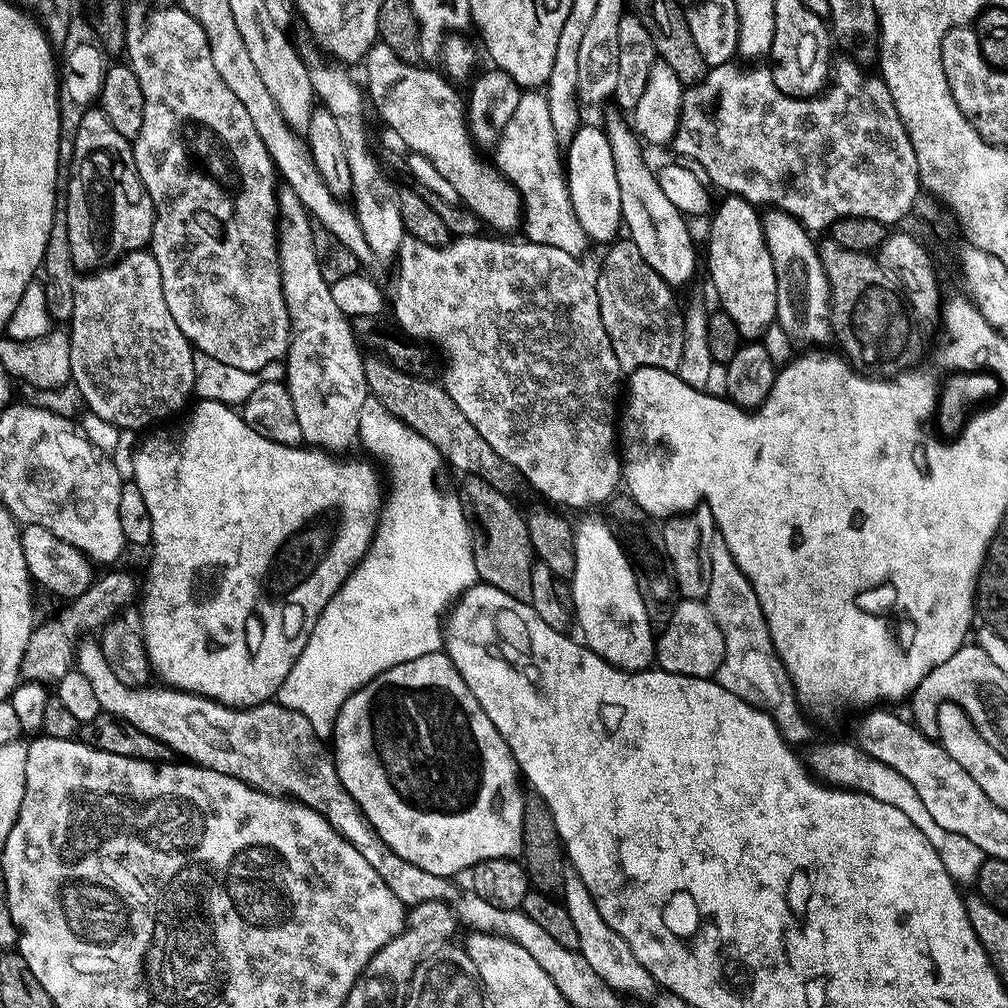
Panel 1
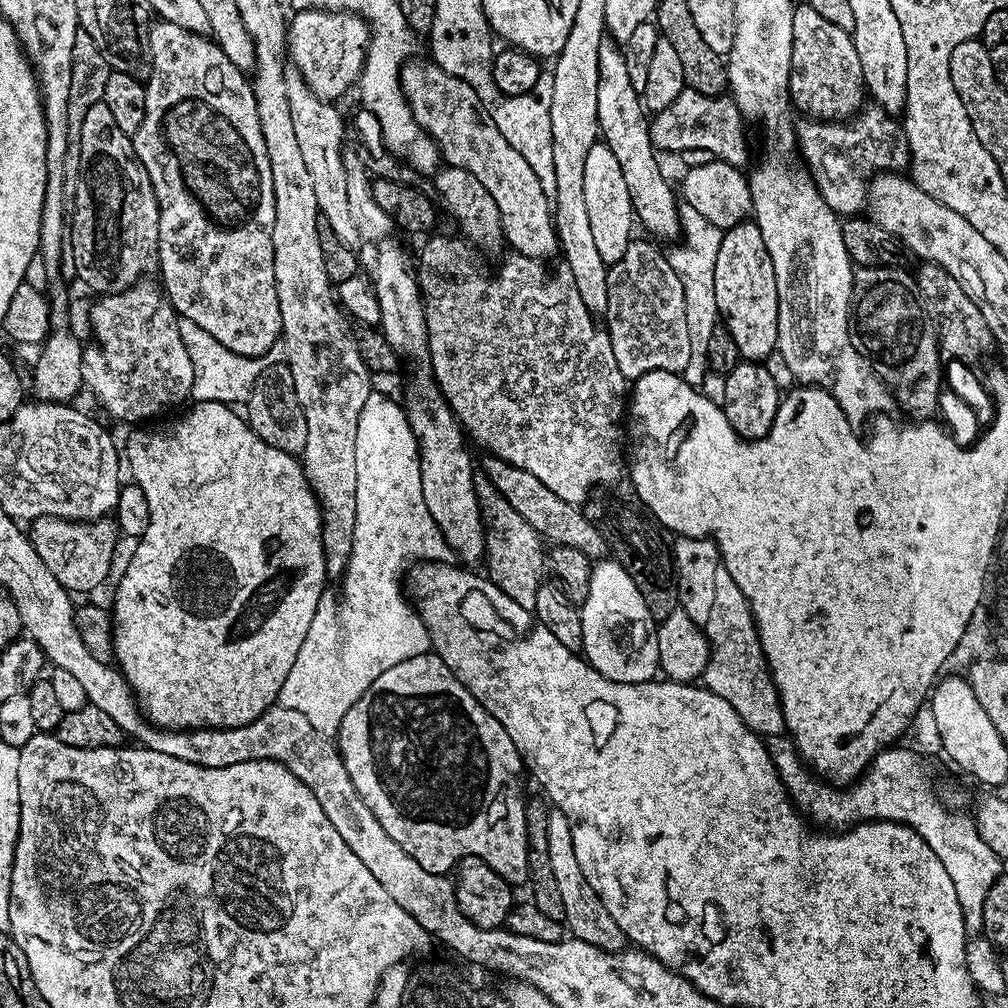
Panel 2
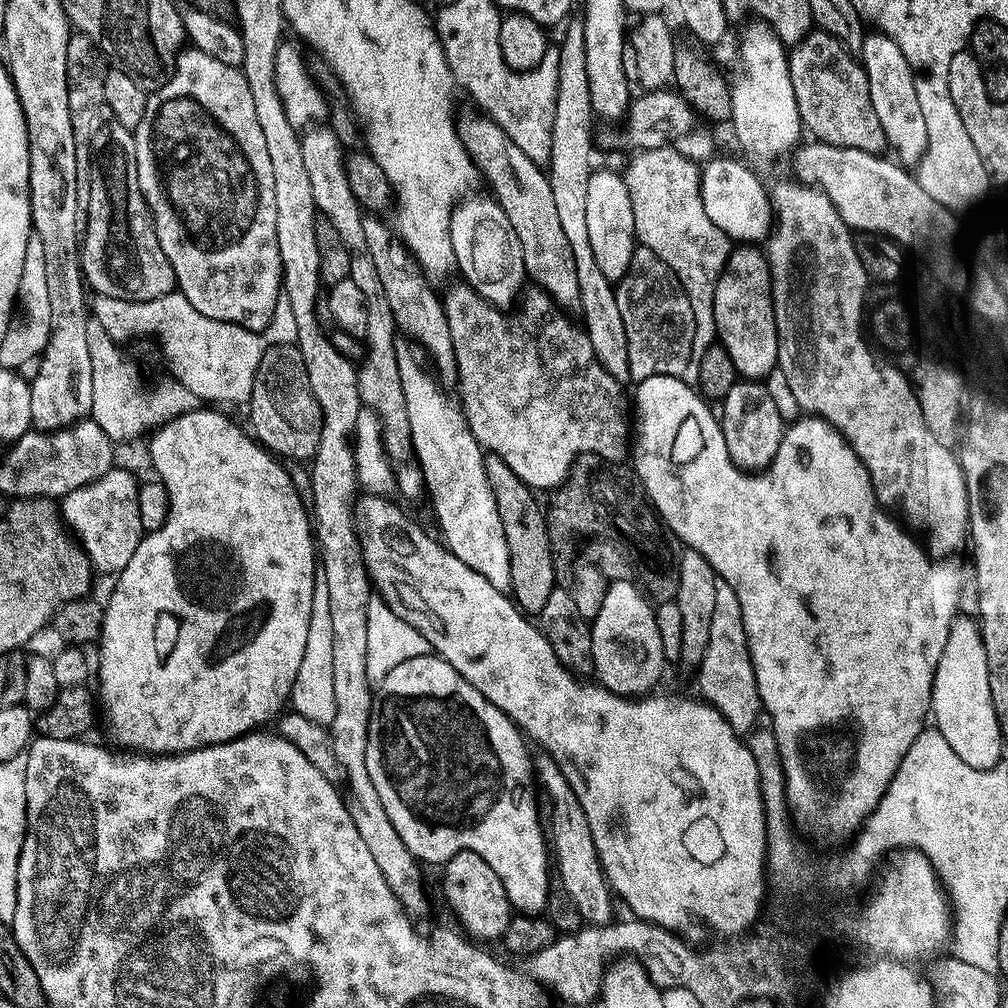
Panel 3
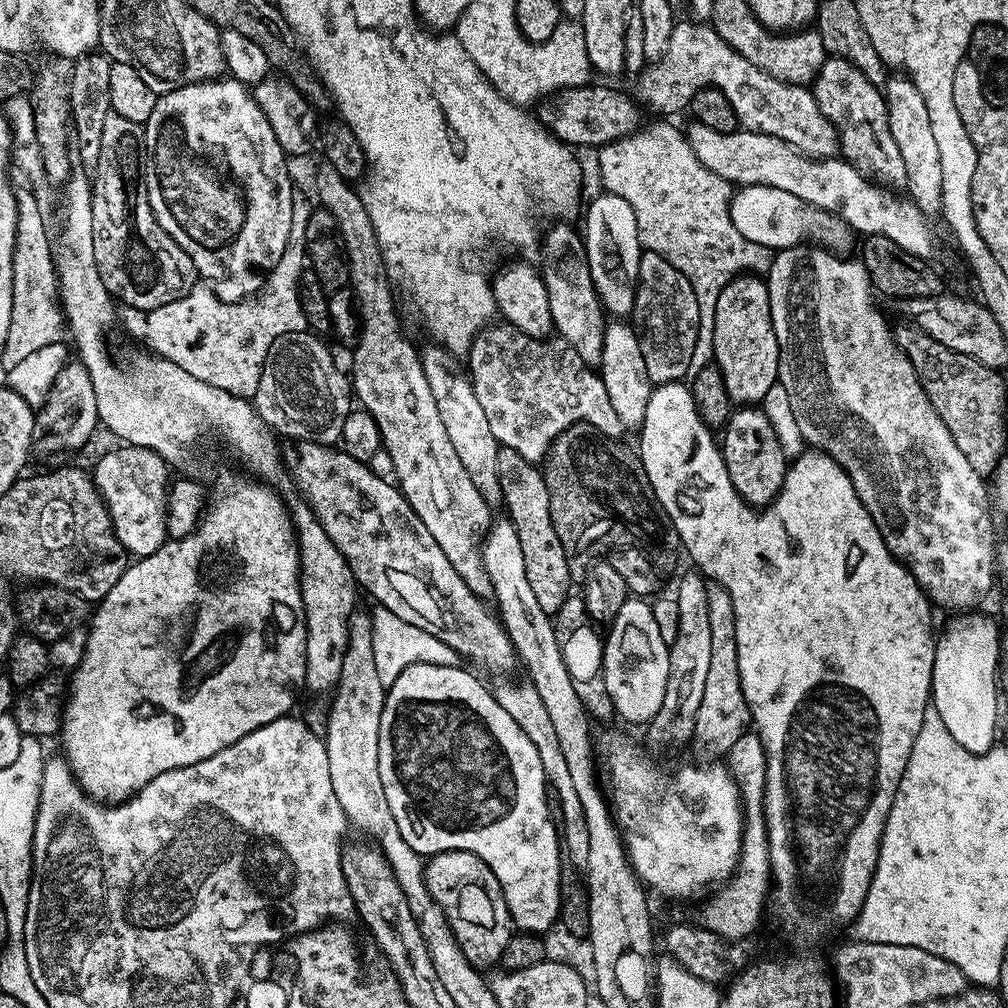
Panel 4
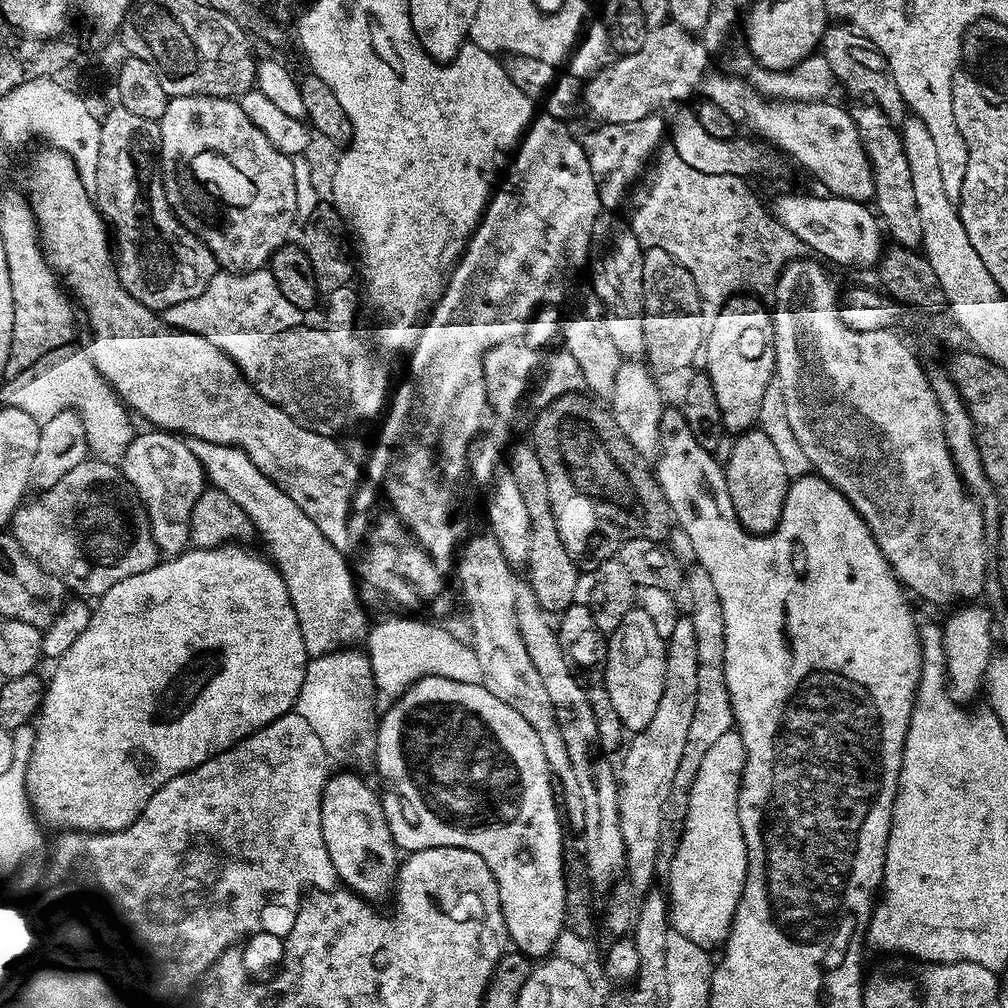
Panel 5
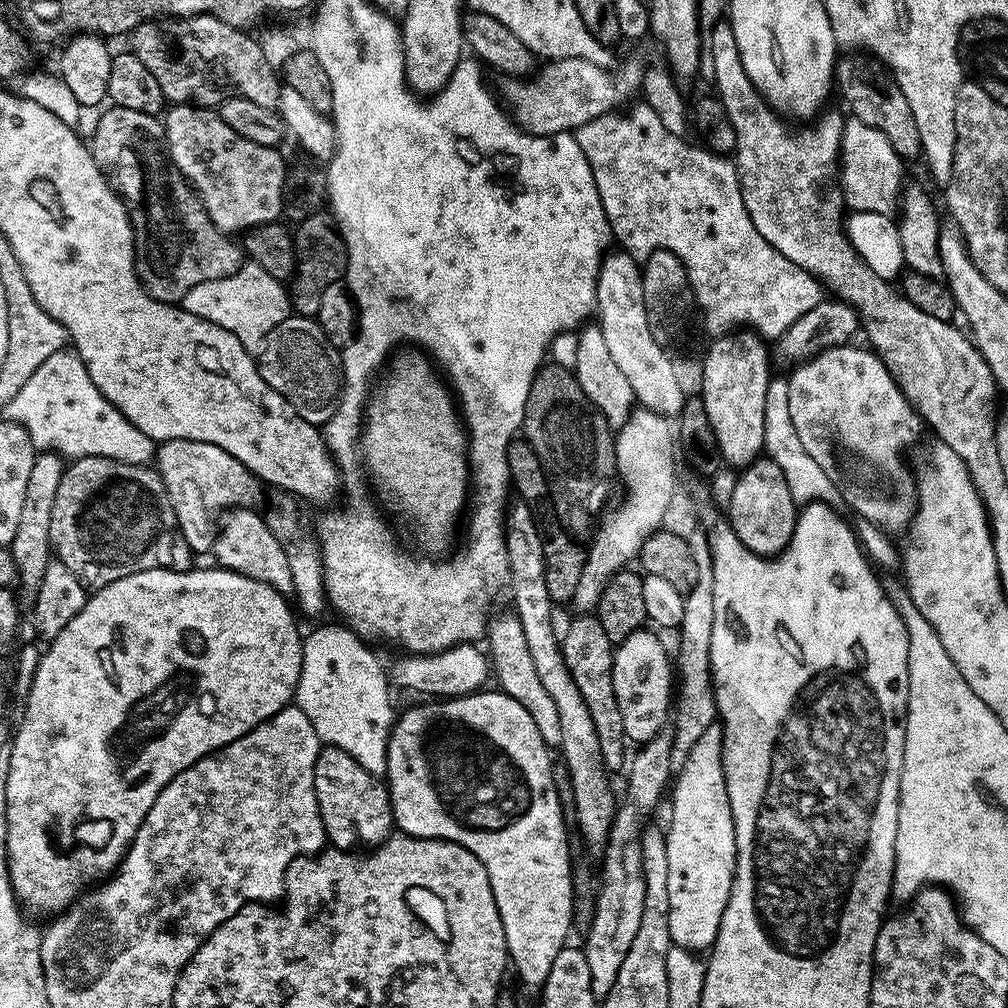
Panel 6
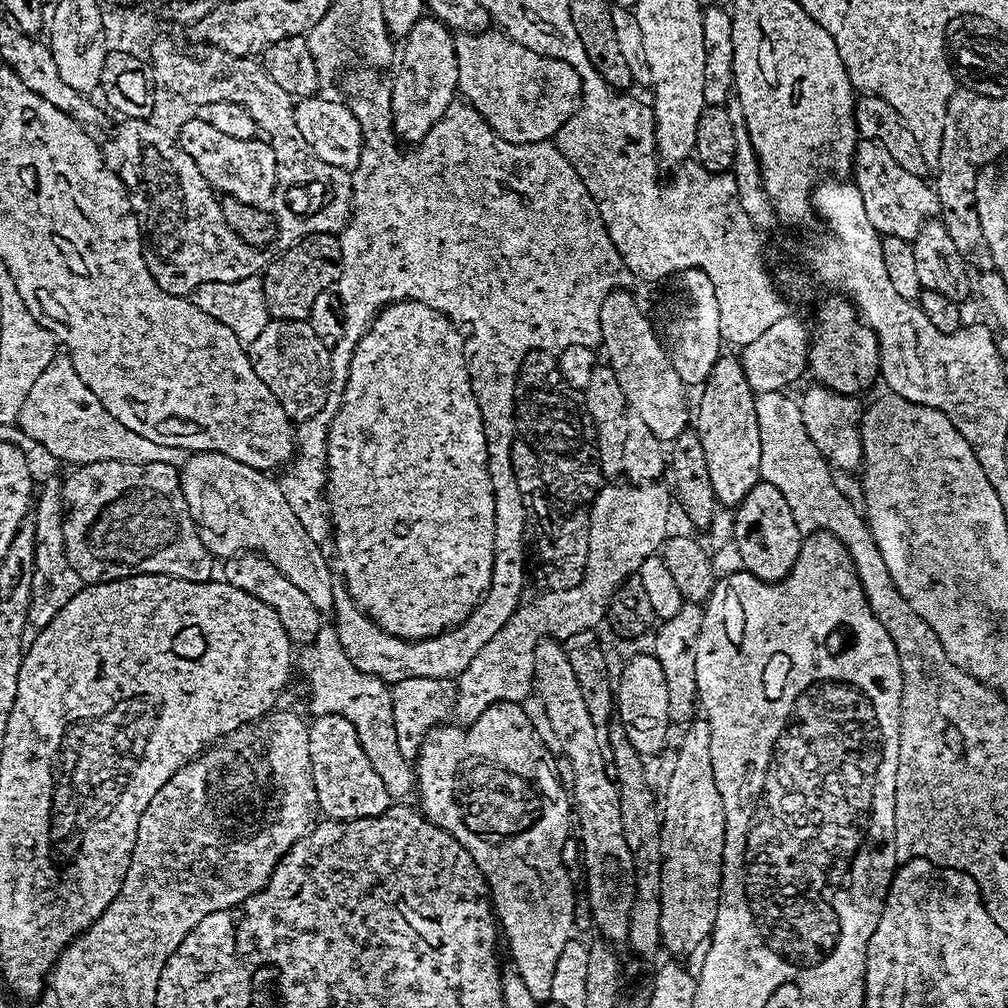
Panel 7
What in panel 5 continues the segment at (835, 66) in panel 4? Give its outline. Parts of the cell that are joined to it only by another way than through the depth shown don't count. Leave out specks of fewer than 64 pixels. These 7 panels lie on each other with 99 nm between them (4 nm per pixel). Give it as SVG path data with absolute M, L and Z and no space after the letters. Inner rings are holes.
M868 102L859 104L861 105L851 109L850 118L859 132L864 152L872 167L872 177L875 180L873 201L881 225L895 245L919 249L922 246L922 218L919 217L918 204L915 201L914 184L904 143L901 142L897 127L889 122L880 108Z

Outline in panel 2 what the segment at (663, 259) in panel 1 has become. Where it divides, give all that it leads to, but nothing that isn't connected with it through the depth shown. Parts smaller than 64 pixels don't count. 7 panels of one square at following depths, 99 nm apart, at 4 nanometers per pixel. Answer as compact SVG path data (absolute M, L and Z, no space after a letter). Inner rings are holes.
M605 38L601 41L598 46L598 126L600 127L600 136L602 137L603 143L610 146L610 150L614 150L614 158L618 158L618 166L622 166L622 178L626 178L626 190L630 190L630 202L632 203L632 211L634 213L635 219L645 228L647 235L649 237L655 238L657 241L664 240L667 236L677 235L680 232L680 208L678 207L678 196L672 193L672 188L668 185L668 180L664 177L664 172L660 169L660 164L656 161L656 156L658 157L658 149L652 144L652 139L648 133L648 125L650 123L649 117L646 115L646 109L641 101L641 93L634 90L634 85L630 82L630 70L626 70L626 56L625 53L620 53L622 51L621 45L616 43L615 40L611 38Z

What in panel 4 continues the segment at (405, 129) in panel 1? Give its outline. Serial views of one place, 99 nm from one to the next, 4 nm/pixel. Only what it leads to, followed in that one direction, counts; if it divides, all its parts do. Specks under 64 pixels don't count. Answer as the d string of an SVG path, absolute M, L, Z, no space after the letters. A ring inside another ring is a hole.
M556 222L544 240L544 266L542 275L549 295L550 314L553 315L553 329L559 339L564 340L574 350L582 362L596 366L602 358L602 338L606 314L590 274L588 255L584 249L584 238L568 222Z

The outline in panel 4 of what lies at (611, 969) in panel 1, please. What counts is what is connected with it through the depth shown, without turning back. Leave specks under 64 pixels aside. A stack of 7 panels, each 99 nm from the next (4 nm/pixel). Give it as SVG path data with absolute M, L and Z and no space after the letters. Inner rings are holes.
M523 683L500 684L497 688L494 688L494 695L498 706L502 706L502 710L506 710L506 714L510 714L510 718L514 718L514 722L518 722L518 726L522 726L526 738L530 738L530 742L534 742L534 750L538 750L538 758L542 758L542 770L544 771L547 783L550 785L554 796L554 791L556 791L556 796L560 799L558 824L562 829L563 851L566 853L567 859L575 864L577 869L582 870L586 866L586 858L590 855L590 834L586 831L586 814L582 814L582 802L578 802L578 794L574 790L574 781L570 778L570 769L566 766L566 758L562 755L562 745L558 743L558 734L554 731L554 726L550 722L550 713L547 712L546 706L542 703L542 698L538 698L538 690L534 690L532 683Z

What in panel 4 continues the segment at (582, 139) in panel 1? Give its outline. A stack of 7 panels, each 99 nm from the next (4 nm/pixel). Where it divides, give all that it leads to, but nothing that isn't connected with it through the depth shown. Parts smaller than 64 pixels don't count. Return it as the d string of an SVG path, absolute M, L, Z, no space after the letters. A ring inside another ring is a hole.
M612 192L599 194L588 208L588 217L584 220L582 235L584 249L588 255L588 265L596 294L600 297L603 309L616 318L629 315L636 297L636 279L640 269L641 246L638 238L638 222L634 211L625 198Z

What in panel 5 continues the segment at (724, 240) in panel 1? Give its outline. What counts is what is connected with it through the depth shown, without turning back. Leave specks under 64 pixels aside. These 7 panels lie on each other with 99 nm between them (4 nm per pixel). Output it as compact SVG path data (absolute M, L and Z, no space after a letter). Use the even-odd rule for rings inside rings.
M751 294L734 296L724 304L720 313L710 320L706 332L706 343L702 349L702 364L706 369L712 389L716 395L716 405L720 418L729 433L739 434L757 427L760 411L766 403L764 396L768 387L773 387L776 374L776 347L774 346L774 326L772 314L767 307L763 308L761 301Z

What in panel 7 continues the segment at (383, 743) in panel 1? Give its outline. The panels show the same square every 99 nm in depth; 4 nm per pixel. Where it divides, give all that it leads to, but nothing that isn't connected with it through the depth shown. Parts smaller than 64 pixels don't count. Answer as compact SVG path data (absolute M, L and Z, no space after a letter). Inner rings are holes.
M495 703L485 714L473 724L467 726L439 726L433 729L428 735L423 747L420 750L419 760L415 763L415 787L420 792L419 811L428 817L432 824L439 825L446 829L450 835L463 846L474 858L474 862L479 866L481 874L488 882L490 889L490 899L494 905L494 911L499 923L508 930L508 940L514 948L514 954L518 958L517 965L529 987L536 994L547 993L550 988L550 981L558 966L558 960L562 958L564 947L569 940L573 939L572 927L576 924L576 896L572 893L572 888L568 885L568 876L562 869L556 868L560 864L560 851L564 848L564 843L568 840L568 823L574 820L574 804L570 799L570 792L560 785L560 776L556 773L556 764L552 761L552 756L548 753L546 745L540 741L540 736L536 733L534 725L528 721L528 716L519 703Z

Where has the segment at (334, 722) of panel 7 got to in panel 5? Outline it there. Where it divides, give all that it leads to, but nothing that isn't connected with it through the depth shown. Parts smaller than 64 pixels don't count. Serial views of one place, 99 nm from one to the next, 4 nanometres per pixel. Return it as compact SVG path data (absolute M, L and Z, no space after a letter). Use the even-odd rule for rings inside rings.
M340 772L329 775L328 785L320 795L320 829L330 862L336 871L336 879L347 891L355 892L363 900L377 902L393 895L398 871L398 849L390 834L381 797L363 780L352 772Z

